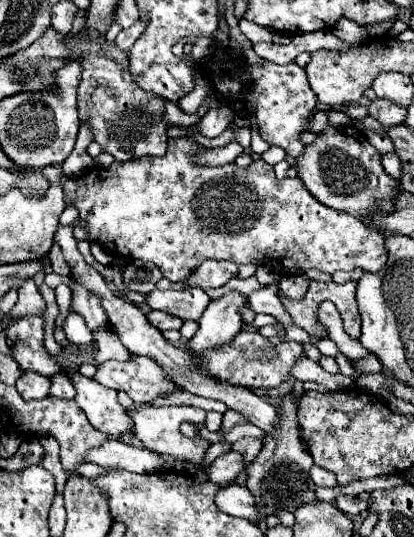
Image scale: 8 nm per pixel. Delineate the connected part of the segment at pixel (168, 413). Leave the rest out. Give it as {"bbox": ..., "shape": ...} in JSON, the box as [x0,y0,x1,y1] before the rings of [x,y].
{"bbox":[129,406,209,468],"shape":[[[139,406],[137,410],[129,412],[133,422],[135,422],[135,428],[133,428],[133,434],[153,452],[159,452],[159,454],[169,454],[177,460],[185,460],[189,464],[193,464],[195,468],[207,468],[203,464],[203,456],[209,448],[209,442],[205,438],[201,438],[199,434],[195,438],[187,438],[181,434],[179,426],[181,422],[191,422],[191,424],[197,424],[203,426],[205,424],[205,410],[199,410],[199,408],[189,408],[189,406],[161,406],[161,408],[155,408],[155,406]]]}

